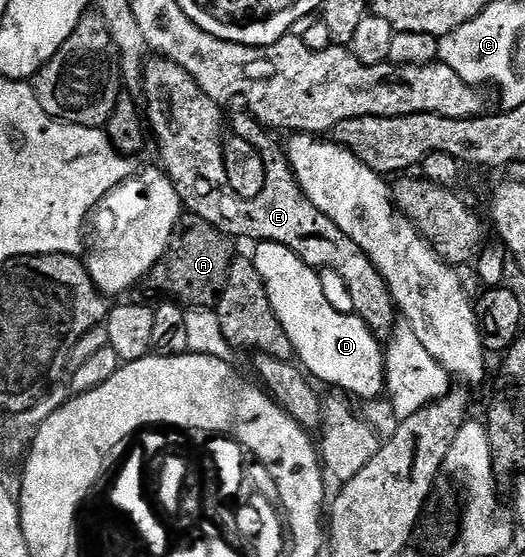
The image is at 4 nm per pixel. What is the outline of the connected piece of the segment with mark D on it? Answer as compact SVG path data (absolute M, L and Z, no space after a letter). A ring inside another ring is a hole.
M258 243L252 252L252 258L260 277L266 283L268 301L284 329L288 333L288 341L292 341L297 362L319 384L331 383L339 387L347 396L359 395L362 399L374 399L378 394L385 392L386 388L386 357L383 344L378 336L371 333L365 321L353 313L341 315L332 304L326 300L326 291L318 280L319 272L309 267L292 249L275 243Z

